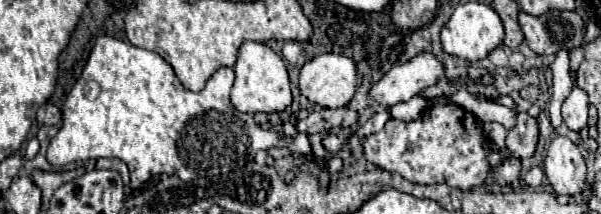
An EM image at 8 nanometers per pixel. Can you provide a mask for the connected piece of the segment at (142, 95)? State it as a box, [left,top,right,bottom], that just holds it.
[47,36,291,188]

